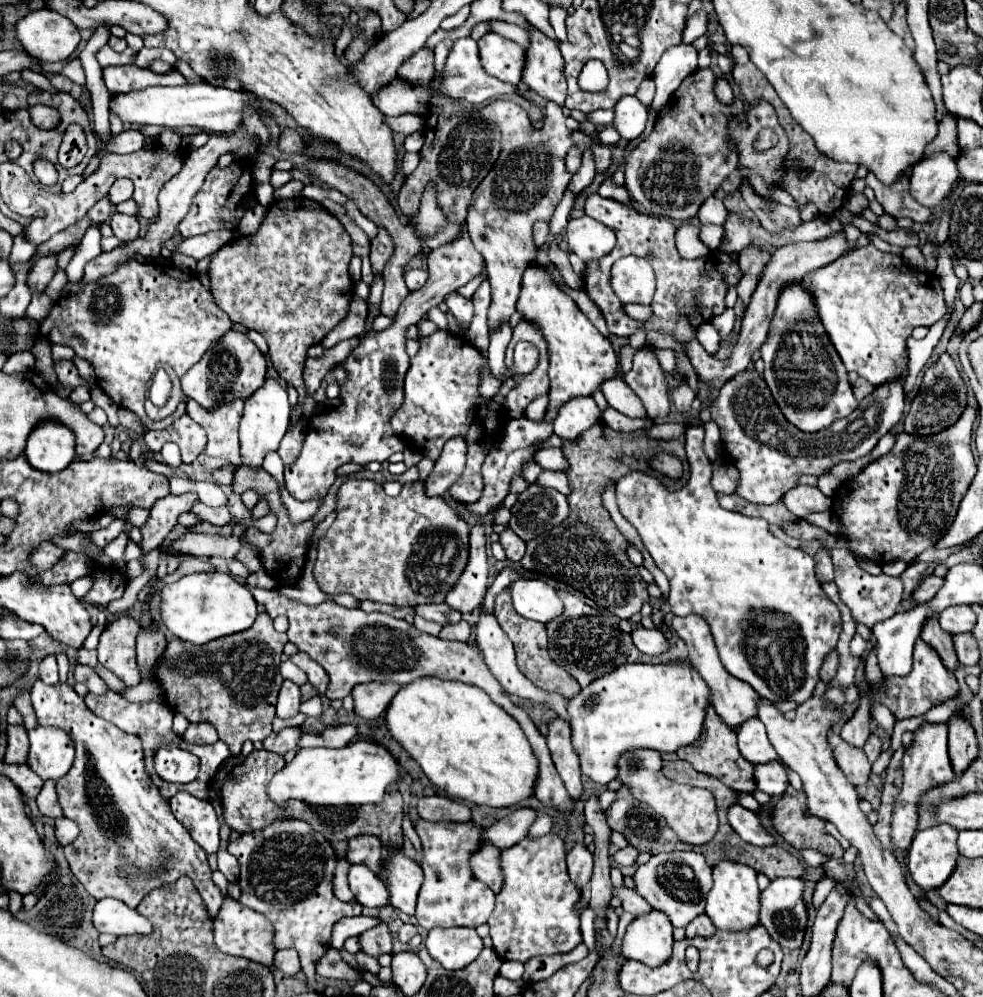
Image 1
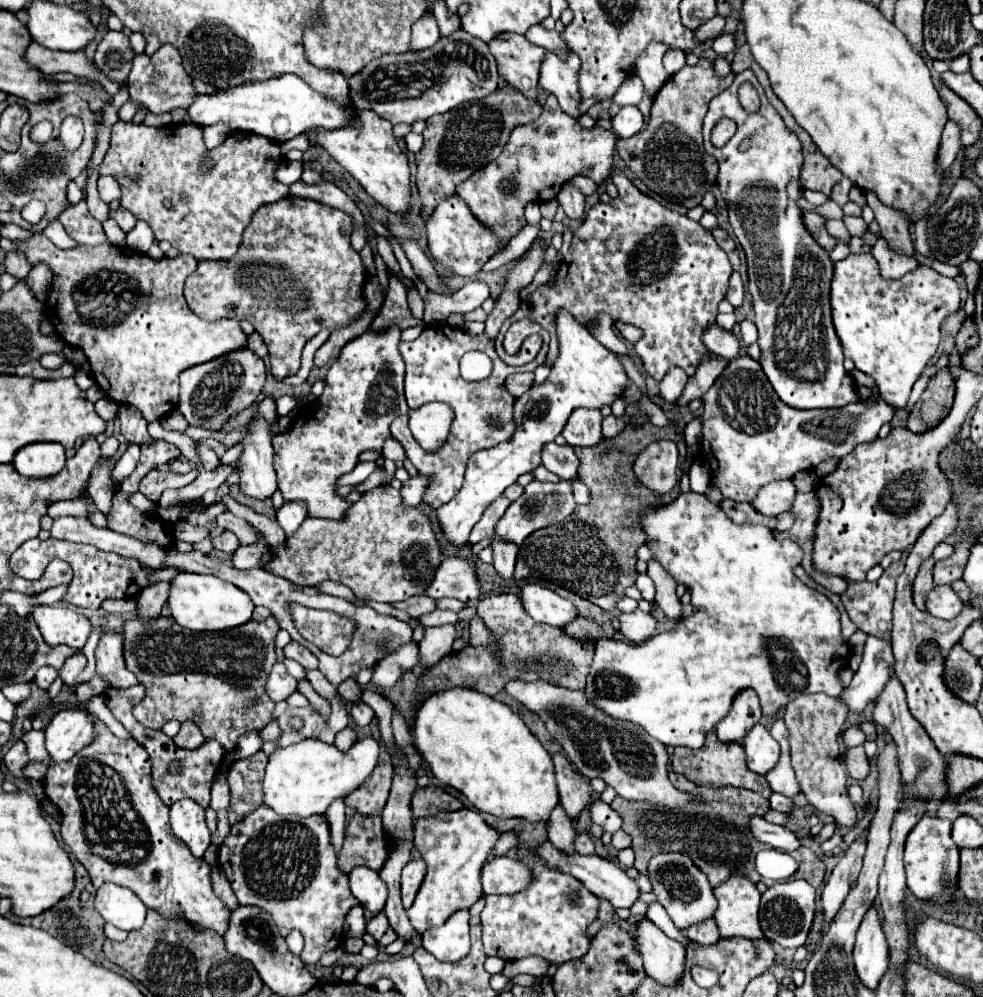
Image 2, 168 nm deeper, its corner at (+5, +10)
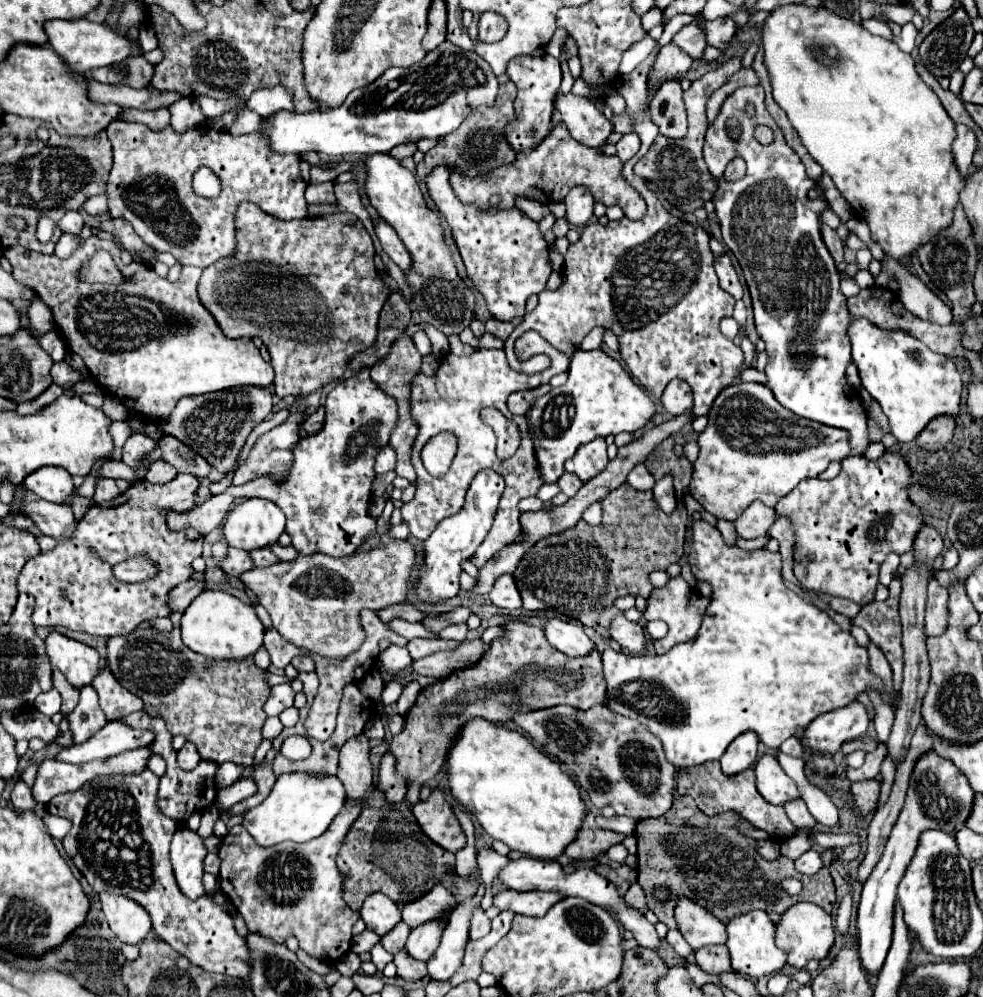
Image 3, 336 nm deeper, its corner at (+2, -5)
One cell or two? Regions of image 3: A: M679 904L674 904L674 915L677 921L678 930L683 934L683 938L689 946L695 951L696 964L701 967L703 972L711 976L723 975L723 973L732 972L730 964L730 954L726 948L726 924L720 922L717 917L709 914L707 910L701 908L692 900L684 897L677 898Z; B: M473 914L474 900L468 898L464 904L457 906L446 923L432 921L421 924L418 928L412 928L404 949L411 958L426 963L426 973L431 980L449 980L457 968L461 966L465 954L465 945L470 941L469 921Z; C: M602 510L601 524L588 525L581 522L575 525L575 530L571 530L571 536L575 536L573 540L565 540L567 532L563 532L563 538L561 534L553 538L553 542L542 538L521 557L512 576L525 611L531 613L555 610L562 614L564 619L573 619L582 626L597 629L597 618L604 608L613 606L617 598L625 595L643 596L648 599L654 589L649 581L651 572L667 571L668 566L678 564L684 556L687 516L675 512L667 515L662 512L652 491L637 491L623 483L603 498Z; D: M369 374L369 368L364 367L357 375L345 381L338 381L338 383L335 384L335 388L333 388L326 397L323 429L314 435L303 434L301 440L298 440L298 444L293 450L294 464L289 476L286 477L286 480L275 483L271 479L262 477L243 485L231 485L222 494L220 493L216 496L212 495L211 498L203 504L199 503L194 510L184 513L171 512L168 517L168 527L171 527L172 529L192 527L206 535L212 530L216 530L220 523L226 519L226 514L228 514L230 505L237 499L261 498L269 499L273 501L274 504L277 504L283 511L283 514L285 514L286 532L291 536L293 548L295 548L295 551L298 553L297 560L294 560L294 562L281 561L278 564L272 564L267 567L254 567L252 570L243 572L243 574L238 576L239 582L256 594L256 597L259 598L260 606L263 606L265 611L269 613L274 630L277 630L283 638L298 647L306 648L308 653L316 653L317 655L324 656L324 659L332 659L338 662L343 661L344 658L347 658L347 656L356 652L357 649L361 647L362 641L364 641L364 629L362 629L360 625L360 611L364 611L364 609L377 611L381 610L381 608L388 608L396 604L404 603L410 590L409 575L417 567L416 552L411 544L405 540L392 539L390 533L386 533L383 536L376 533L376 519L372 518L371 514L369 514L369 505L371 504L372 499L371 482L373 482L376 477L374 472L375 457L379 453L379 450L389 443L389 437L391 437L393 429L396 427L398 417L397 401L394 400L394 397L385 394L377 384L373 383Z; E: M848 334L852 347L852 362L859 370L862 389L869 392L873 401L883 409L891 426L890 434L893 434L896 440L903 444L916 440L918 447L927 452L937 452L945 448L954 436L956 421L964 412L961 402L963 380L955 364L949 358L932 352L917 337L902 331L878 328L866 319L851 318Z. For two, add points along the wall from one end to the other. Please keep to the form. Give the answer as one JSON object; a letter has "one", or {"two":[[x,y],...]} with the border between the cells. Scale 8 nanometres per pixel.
{"A":{"two":[[725,945],[705,945],[695,951]]},"B":{"two":[[446,923],[436,948],[426,963]]},"C":"one","D":{"two":[[375,533],[351,555],[333,557],[323,552],[314,552],[308,555],[298,554]]},"E":{"two":[[955,421],[949,415],[938,415],[926,424],[916,436],[916,439]]}}

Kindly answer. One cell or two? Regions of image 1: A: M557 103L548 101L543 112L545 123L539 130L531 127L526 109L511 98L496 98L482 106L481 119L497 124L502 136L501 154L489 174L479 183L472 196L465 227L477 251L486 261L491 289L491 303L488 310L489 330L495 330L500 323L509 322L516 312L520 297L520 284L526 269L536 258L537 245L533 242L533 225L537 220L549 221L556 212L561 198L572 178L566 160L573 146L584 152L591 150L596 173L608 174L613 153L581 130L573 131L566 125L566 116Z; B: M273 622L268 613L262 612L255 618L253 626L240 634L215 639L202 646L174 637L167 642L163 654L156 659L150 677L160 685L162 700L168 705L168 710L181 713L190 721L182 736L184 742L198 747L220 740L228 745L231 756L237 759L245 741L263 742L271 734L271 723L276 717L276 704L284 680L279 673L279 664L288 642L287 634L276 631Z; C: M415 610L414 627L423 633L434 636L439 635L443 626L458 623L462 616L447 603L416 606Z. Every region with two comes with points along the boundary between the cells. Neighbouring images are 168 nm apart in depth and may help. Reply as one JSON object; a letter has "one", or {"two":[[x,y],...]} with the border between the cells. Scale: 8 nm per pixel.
{"A":"one","B":{"two":[[190,723],[208,722],[214,728],[219,739]]},"C":{"two":[[416,616],[419,615],[444,625]]}}

